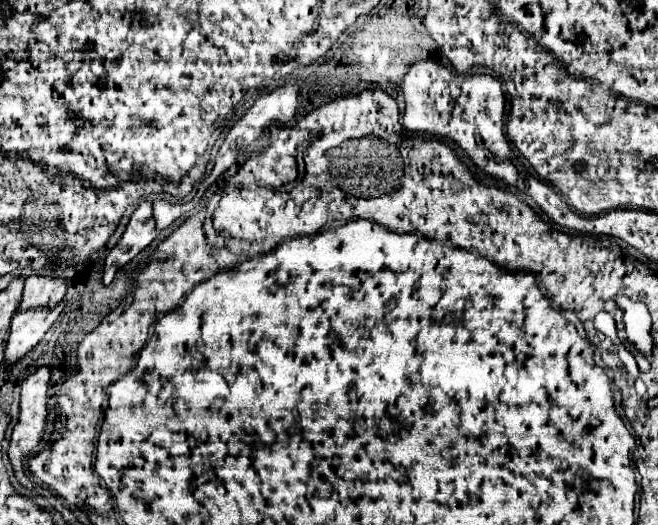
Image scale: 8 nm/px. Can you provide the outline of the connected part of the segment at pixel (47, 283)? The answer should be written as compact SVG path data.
M28 276L24 280L24 292L18 312L30 308L56 308L66 294L66 284L60 278L50 276Z

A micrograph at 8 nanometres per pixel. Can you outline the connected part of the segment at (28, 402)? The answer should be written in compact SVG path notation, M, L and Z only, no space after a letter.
M43 365L29 375L21 386L20 403L18 410L18 420L16 426L12 428L12 438L8 446L8 458L14 469L14 475L19 482L24 482L24 458L34 452L38 446L42 432L44 432L44 418L46 418L46 400L48 400L49 383L52 378L52 369L50 366Z

